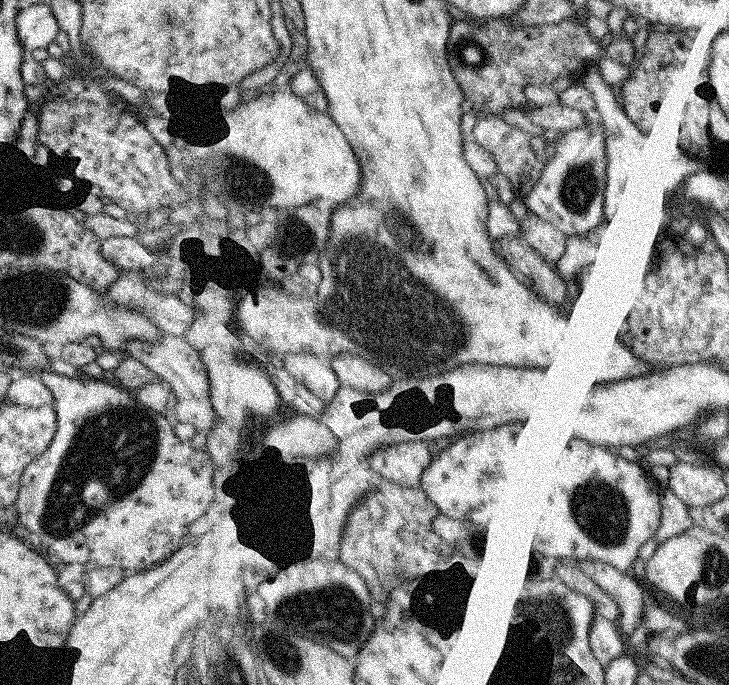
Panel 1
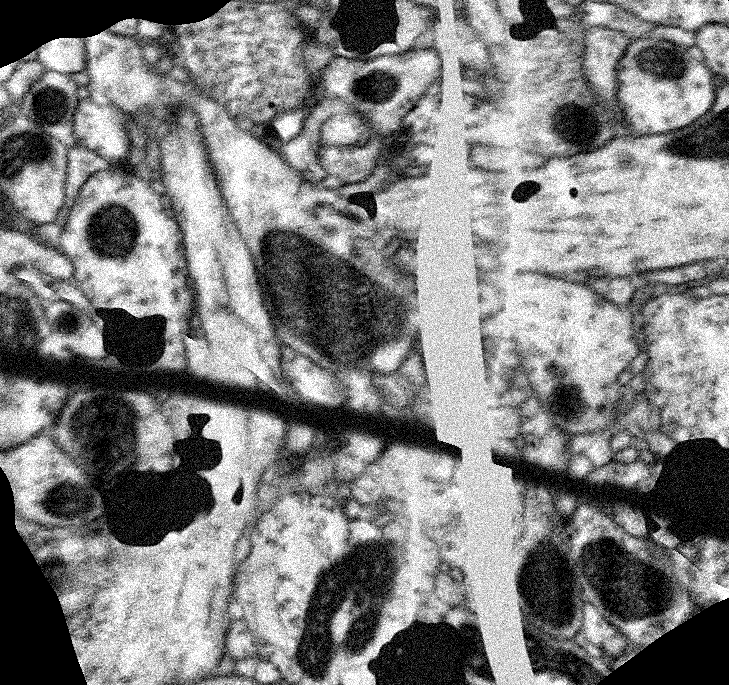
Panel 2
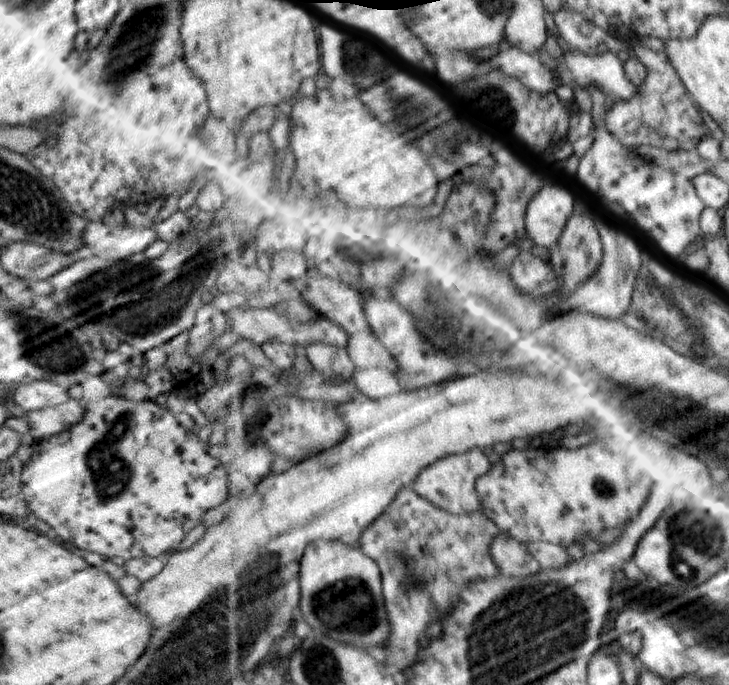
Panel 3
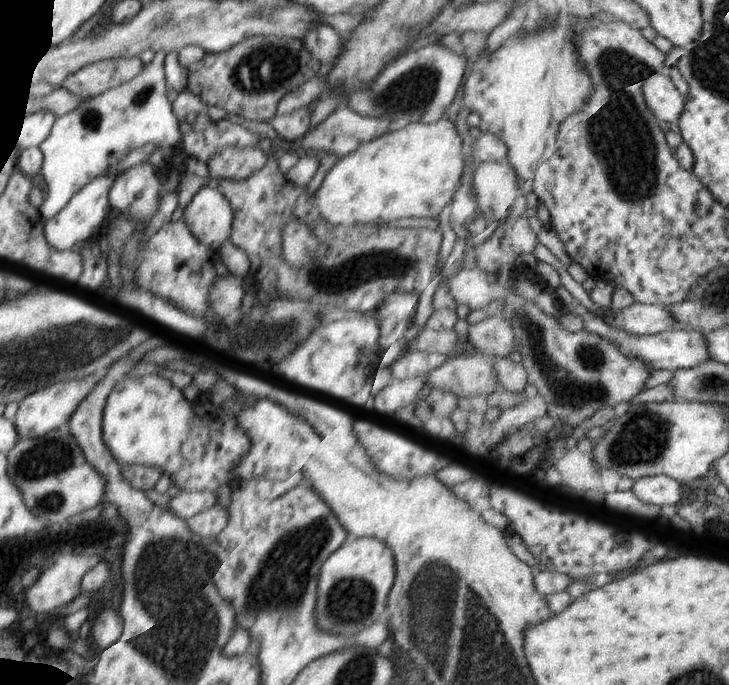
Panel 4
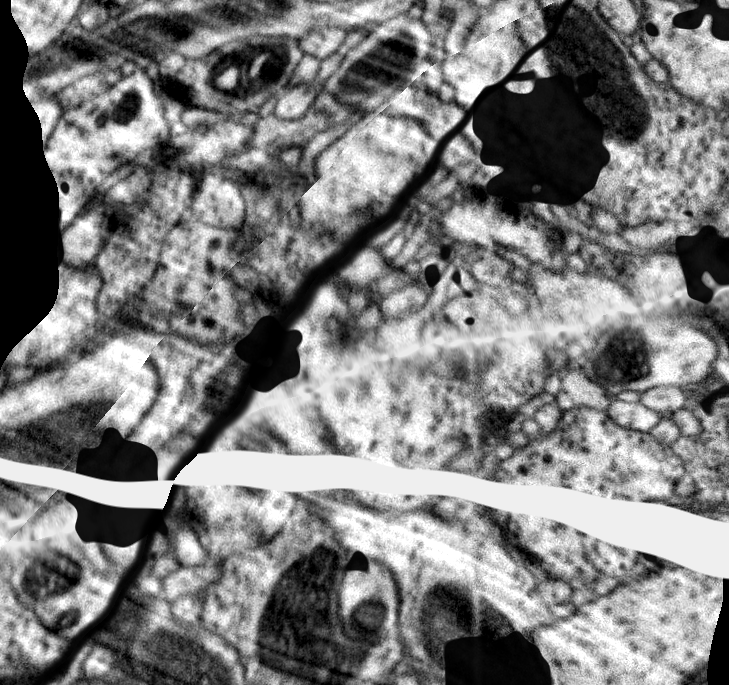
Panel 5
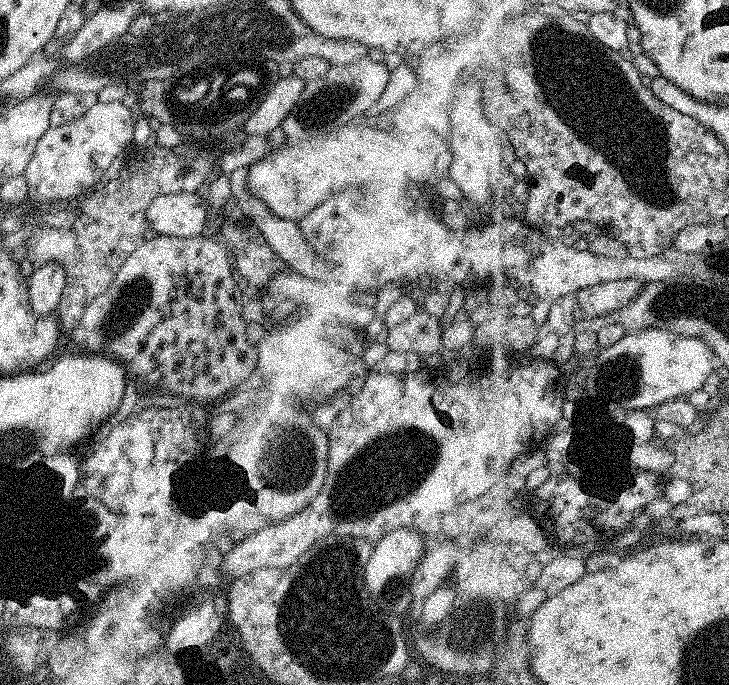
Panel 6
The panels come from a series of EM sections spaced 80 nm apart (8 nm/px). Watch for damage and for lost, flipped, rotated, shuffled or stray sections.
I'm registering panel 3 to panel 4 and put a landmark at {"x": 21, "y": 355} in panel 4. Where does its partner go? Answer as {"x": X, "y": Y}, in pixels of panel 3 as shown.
{"x": 717, "y": 425}

